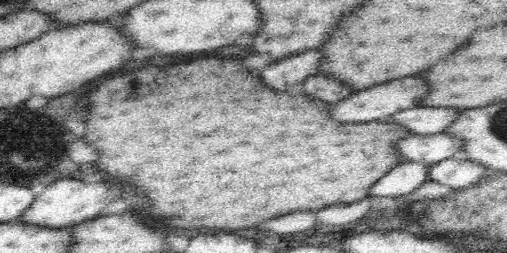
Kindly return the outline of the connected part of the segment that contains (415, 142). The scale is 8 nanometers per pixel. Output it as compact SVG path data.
M449 133L410 134L405 140L399 140L395 144L395 149L401 158L407 161L421 161L433 165L453 156L462 156L463 146L465 146L465 141Z

